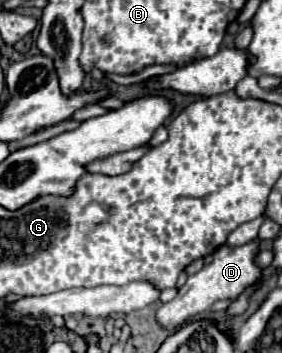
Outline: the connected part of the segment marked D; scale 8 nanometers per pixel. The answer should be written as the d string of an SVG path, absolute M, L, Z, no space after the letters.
M254 238L242 246L230 248L230 246L220 246L214 256L212 262L208 266L204 266L200 272L188 276L186 284L178 290L178 296L172 302L166 302L158 312L156 318L162 326L174 330L178 326L182 326L184 322L196 318L198 314L204 314L210 310L210 306L218 300L226 300L226 298L236 298L238 294L242 294L246 288L254 286L260 276L262 276L262 268L256 266L256 258L260 254L260 238Z

